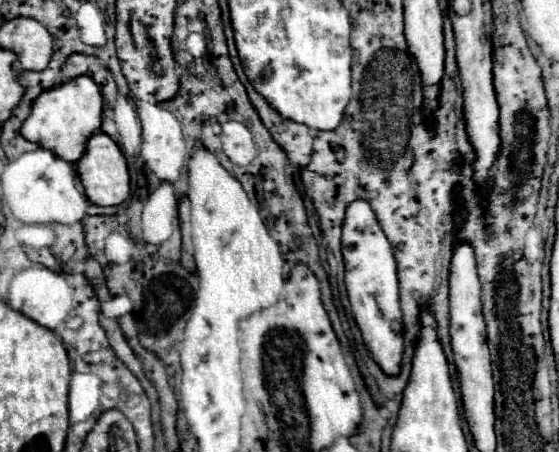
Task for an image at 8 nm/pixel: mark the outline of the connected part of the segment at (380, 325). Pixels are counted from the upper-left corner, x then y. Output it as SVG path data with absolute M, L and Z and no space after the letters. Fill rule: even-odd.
M355 200L347 206L343 222L343 260L345 260L345 286L351 302L355 322L363 334L365 346L369 348L373 360L389 374L399 372L401 354L403 354L403 336L395 328L401 324L399 308L399 288L397 288L397 264L393 248L381 230L375 212L367 200Z

